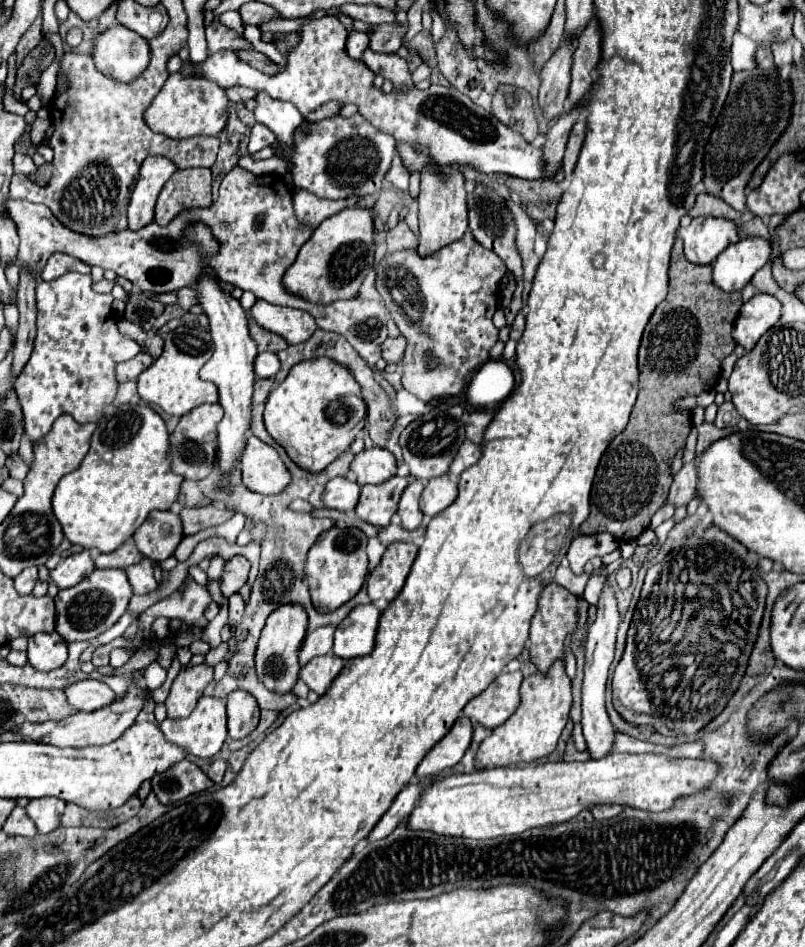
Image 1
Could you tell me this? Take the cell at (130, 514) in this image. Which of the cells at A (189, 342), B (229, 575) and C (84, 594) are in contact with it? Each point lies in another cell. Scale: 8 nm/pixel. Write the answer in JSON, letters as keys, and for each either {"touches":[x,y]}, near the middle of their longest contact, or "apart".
{"A":{"touches":[148,404]},"B":"apart","C":"apart"}

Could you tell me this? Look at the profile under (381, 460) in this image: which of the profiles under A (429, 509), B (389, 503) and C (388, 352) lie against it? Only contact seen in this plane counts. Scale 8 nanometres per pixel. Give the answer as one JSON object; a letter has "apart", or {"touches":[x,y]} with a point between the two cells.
{"A":"apart","B":{"touches":[380,482]},"C":"apart"}

